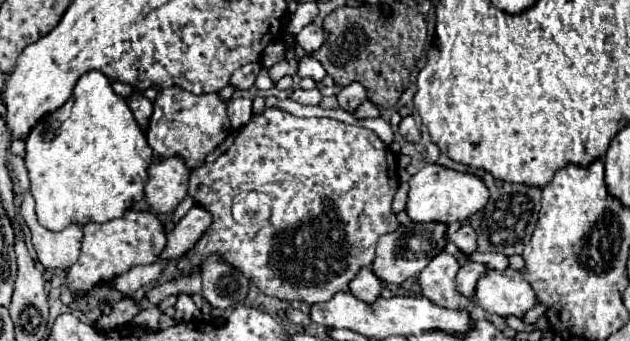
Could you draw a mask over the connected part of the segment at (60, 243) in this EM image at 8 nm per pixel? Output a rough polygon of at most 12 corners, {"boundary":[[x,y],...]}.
{"boundary":[[25,192],[21,214],[31,230],[37,258],[45,268],[77,262],[81,226],[63,232],[43,228],[35,202]]}

